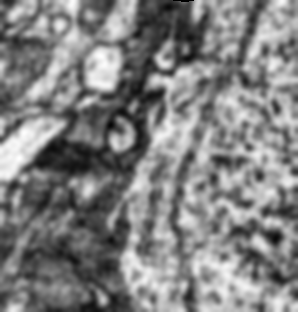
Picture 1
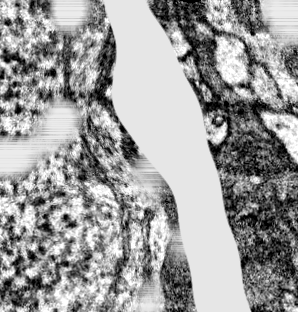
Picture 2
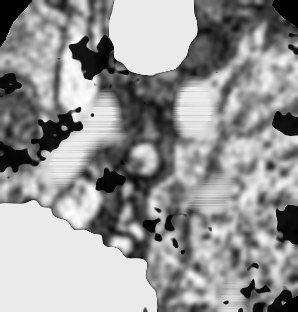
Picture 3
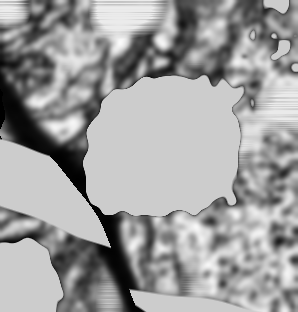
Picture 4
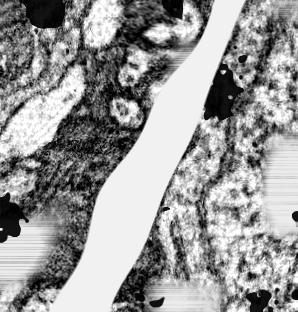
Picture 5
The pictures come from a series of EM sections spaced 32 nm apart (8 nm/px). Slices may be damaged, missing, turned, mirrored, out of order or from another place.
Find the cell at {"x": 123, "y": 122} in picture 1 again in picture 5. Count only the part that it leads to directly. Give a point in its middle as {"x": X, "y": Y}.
{"x": 126, "y": 111}

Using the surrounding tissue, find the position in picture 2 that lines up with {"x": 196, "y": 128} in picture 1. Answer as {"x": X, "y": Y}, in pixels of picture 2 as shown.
{"x": 100, "y": 164}

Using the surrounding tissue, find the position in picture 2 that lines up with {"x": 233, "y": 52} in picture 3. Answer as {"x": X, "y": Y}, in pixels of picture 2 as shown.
{"x": 161, "y": 286}

